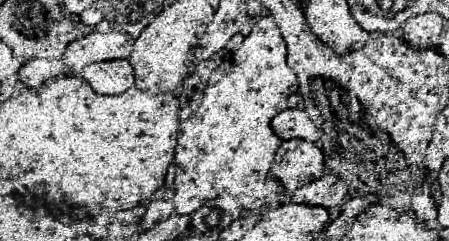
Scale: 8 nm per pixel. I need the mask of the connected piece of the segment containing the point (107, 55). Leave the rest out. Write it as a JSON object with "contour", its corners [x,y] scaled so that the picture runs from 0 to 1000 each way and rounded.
{"contour":[[[209,129],[192,154],[169,154],[151,178],[138,261],[156,295],[183,295],[192,270],[227,245],[276,245],[285,237],[285,178],[258,129]]]}

